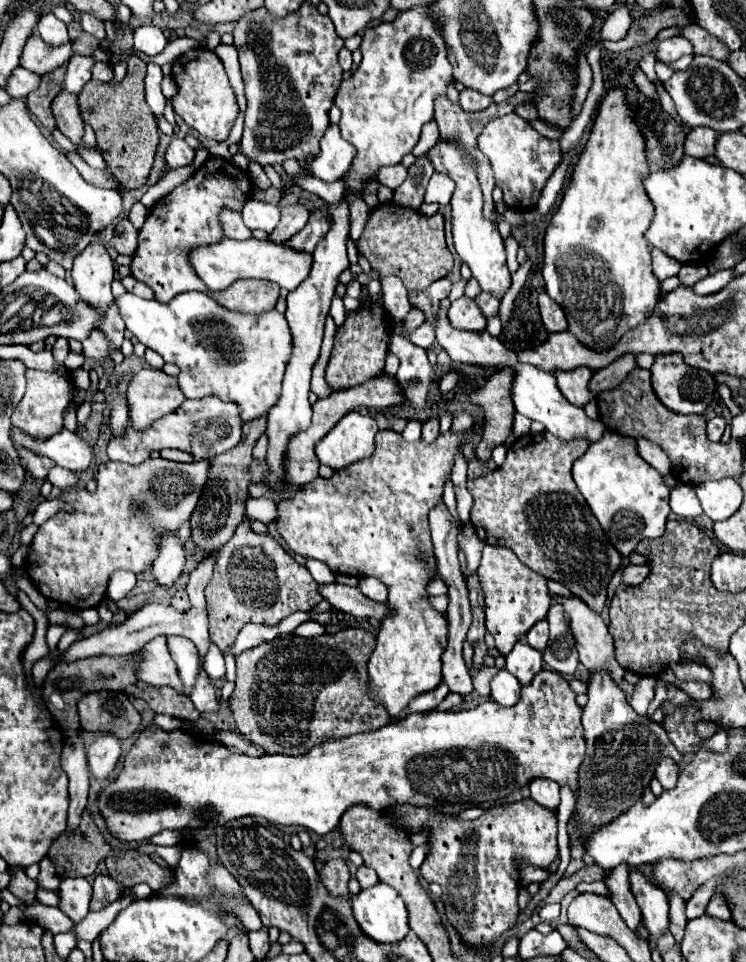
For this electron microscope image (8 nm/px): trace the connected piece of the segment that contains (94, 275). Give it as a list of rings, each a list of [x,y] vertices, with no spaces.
[[[90,243],[76,259],[74,259],[74,267],[72,267],[72,281],[74,281],[74,289],[78,291],[78,295],[82,297],[82,301],[86,301],[86,305],[90,305],[98,315],[106,313],[106,309],[110,307],[110,301],[114,299],[114,295],[110,293],[110,283],[114,279],[114,263],[106,251],[104,245],[100,243]]]

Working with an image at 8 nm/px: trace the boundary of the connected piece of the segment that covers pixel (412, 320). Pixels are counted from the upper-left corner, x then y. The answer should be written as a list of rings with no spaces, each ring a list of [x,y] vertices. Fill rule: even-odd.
[[[414,307],[414,309],[406,315],[406,319],[404,319],[404,329],[406,329],[406,331],[414,331],[414,329],[418,329],[422,323],[424,323],[424,313]]]

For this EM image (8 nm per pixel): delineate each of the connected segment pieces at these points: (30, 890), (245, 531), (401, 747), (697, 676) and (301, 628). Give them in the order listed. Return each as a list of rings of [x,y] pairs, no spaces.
[[[9,866],[11,880],[8,889],[25,903],[32,903],[36,899],[37,881],[29,878],[25,869]]]
[[[240,523],[234,537],[220,549],[214,577],[206,585],[206,603],[210,613],[210,639],[216,643],[226,659],[226,679],[234,681],[236,663],[228,653],[238,631],[252,621],[278,625],[282,619],[296,611],[310,613],[320,601],[320,585],[312,579],[310,571],[302,567],[272,535],[260,535],[248,523]]]
[[[542,669],[540,673],[536,673],[536,677],[532,679],[530,685],[522,687],[520,699],[514,707],[502,707],[494,701],[486,701],[474,709],[468,711],[430,711],[430,713],[410,713],[408,717],[400,719],[400,721],[392,721],[386,727],[378,729],[378,731],[370,731],[370,733],[356,733],[344,739],[336,739],[336,741],[326,741],[322,745],[316,745],[314,749],[310,749],[306,755],[300,757],[288,757],[288,755],[262,755],[262,757],[250,757],[244,753],[238,753],[230,747],[224,747],[222,743],[210,741],[204,735],[198,733],[190,733],[190,731],[162,731],[156,725],[148,725],[144,731],[140,731],[136,743],[132,745],[130,753],[126,755],[124,761],[124,769],[120,773],[120,777],[116,781],[112,781],[102,793],[100,793],[100,811],[108,821],[108,827],[112,831],[112,835],[116,835],[122,841],[144,841],[150,839],[152,835],[158,835],[164,829],[206,829],[206,827],[216,827],[216,825],[224,825],[232,819],[238,817],[246,817],[246,815],[256,815],[256,817],[264,817],[270,823],[276,825],[302,825],[310,831],[314,831],[316,835],[326,835],[332,829],[338,827],[338,821],[342,817],[342,813],[356,803],[364,803],[370,805],[372,809],[388,809],[394,805],[414,805],[414,807],[426,807],[426,809],[434,809],[434,811],[462,811],[468,807],[486,807],[486,805],[494,805],[498,803],[498,799],[508,797],[514,791],[522,791],[532,779],[538,777],[546,777],[556,781],[560,787],[570,787],[574,791],[574,795],[578,795],[578,769],[582,765],[582,757],[586,753],[586,743],[584,743],[584,733],[582,733],[582,723],[580,723],[580,715],[582,715],[582,707],[578,707],[576,703],[576,693],[568,687],[568,681],[554,673],[554,671],[546,671]]]
[[[672,663],[670,668],[680,680],[704,681],[707,683],[710,683],[712,680],[711,670],[703,665],[696,663],[686,663],[683,665],[680,663]]]
[[[302,623],[294,629],[294,635],[298,635],[298,637],[316,637],[316,635],[322,635],[324,631],[326,631],[326,627],[320,625],[320,623]]]

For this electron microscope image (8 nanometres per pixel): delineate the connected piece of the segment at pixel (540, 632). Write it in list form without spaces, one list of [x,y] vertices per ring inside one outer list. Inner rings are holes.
[[[546,619],[538,621],[538,623],[528,631],[526,639],[528,639],[528,643],[530,643],[534,649],[544,651],[546,643],[548,643],[548,621],[546,621]]]

